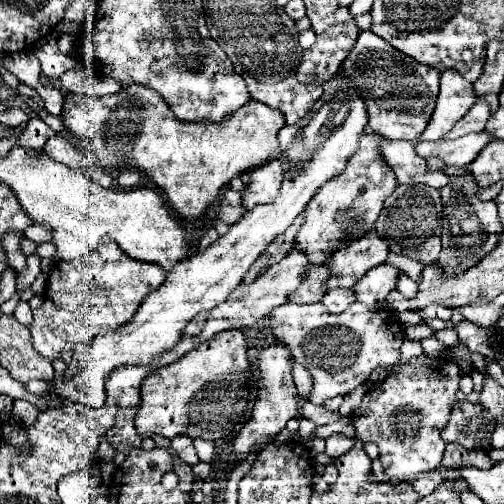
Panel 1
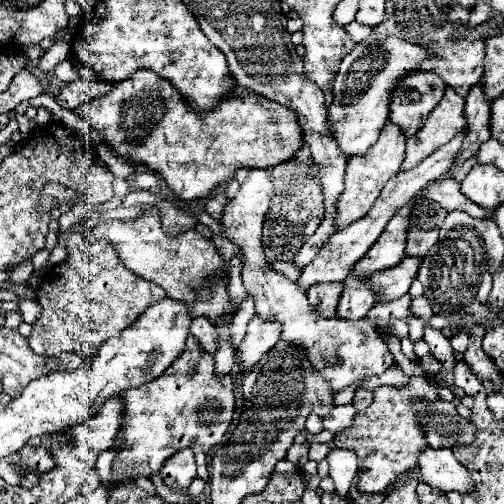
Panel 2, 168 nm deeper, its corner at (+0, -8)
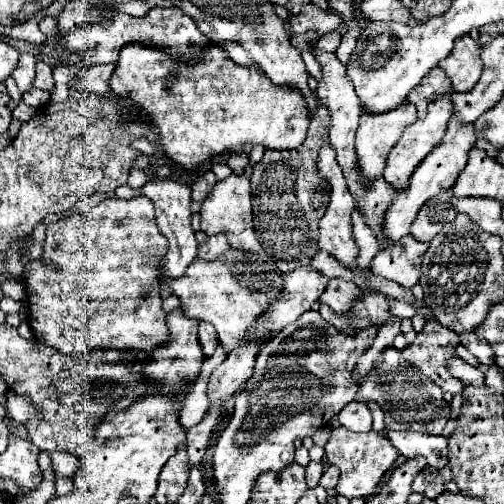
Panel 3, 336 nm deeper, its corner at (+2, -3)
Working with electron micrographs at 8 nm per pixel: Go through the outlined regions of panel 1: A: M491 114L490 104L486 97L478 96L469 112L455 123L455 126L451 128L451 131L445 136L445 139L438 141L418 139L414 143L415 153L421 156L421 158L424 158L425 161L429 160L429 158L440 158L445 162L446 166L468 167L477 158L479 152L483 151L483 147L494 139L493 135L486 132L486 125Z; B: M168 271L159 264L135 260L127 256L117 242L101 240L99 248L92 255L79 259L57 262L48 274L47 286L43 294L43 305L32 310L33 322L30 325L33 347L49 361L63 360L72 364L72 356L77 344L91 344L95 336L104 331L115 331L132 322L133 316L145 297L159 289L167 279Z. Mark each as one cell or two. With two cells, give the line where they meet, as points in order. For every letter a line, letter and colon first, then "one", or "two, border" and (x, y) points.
A: two, border (485, 131), (466, 133), (455, 139), (445, 139)
B: one

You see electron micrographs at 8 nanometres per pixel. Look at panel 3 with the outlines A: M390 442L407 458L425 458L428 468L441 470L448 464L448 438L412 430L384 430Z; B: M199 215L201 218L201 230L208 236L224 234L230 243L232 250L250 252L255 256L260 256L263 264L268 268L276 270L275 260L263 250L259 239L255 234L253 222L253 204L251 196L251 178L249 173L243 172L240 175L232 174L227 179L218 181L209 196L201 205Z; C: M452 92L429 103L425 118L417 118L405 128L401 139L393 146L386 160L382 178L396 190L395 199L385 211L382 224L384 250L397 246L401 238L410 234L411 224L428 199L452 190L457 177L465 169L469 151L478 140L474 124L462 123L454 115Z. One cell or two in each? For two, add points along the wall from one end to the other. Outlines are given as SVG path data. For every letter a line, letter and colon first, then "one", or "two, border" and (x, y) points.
A: one
B: one
C: two, border (453, 115), (446, 122), (444, 134), (437, 146), (417, 164), (406, 185), (396, 190)

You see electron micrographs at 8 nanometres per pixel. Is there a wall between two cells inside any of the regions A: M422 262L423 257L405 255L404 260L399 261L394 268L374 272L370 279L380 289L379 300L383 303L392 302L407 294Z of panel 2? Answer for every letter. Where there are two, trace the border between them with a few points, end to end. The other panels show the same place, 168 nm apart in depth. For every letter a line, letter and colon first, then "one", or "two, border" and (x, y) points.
A: one

